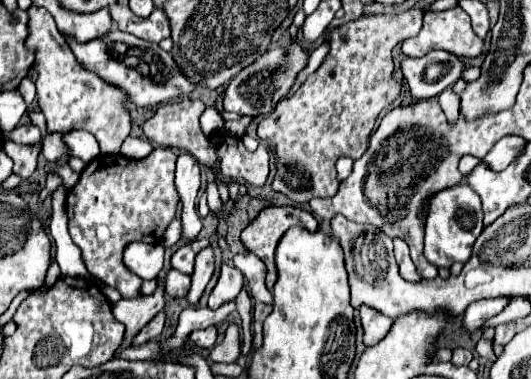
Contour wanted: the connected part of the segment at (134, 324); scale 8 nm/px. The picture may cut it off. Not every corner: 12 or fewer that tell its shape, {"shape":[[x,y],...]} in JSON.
{"shape":[[165,285],[151,295],[121,299],[115,319],[127,327],[121,349],[165,305]]}

